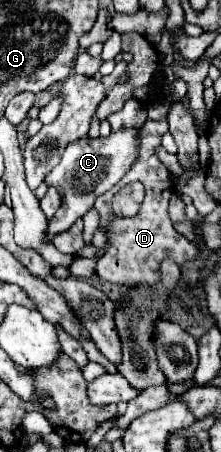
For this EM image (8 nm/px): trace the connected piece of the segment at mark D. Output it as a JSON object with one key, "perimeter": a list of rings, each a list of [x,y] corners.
{"perimeter":[[[146,121],[142,125],[142,131],[138,131],[138,159],[132,163],[130,171],[104,195],[98,199],[112,199],[114,193],[118,193],[118,185],[126,185],[132,181],[140,181],[146,187],[146,197],[140,207],[140,213],[134,219],[116,219],[108,231],[110,247],[106,251],[106,257],[100,257],[96,263],[96,273],[102,281],[120,283],[126,287],[134,285],[156,285],[160,279],[160,263],[168,257],[172,257],[180,267],[184,267],[188,261],[196,261],[200,251],[194,243],[190,243],[184,235],[180,235],[168,217],[168,201],[174,191],[172,179],[168,169],[156,159],[154,149],[160,145],[162,135],[168,131],[166,121]]]}

